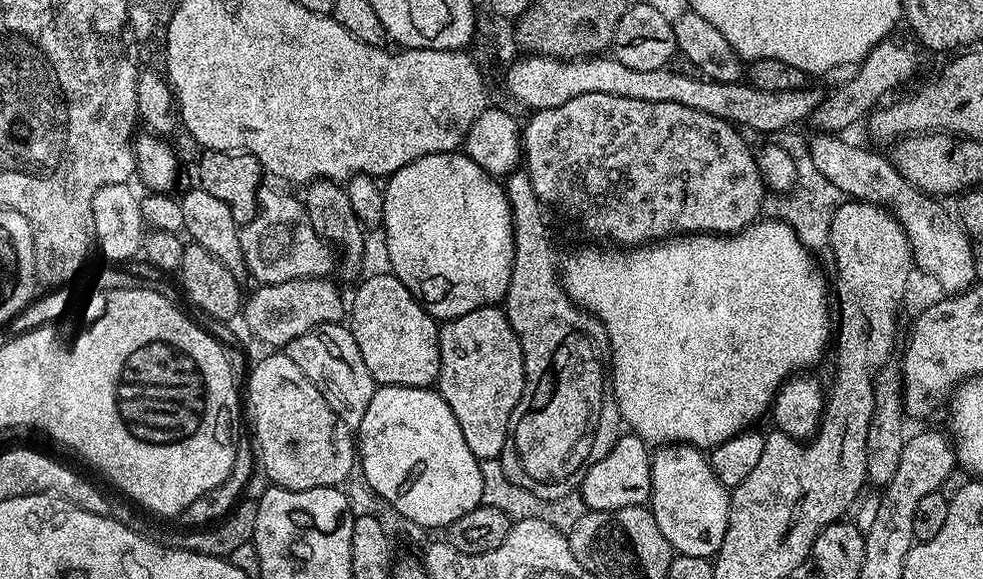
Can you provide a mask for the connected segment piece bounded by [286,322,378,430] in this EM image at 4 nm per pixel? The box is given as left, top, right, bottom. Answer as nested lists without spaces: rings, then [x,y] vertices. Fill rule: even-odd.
[[[340,322],[318,326],[292,340],[286,346],[286,355],[314,386],[318,386],[328,405],[336,411],[341,425],[349,430],[359,429],[362,418],[366,418],[366,406],[370,406],[370,398],[378,385],[363,361],[362,350],[358,348],[351,327]]]

